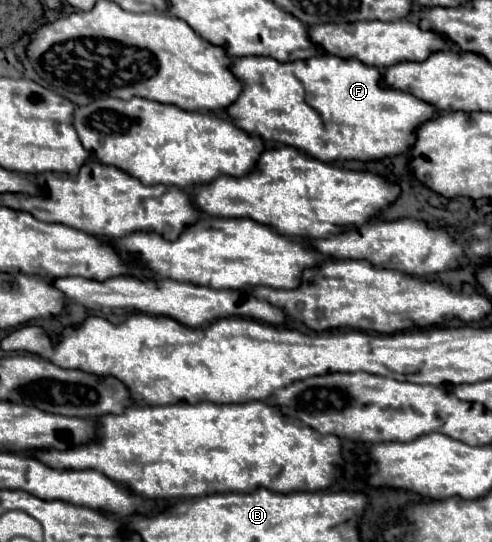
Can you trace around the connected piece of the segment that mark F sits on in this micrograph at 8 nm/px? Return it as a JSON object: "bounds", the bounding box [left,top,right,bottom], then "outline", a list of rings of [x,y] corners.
{"bounds":[225,55,435,161],"outline":[[[319,55],[311,59],[297,59],[289,63],[279,63],[271,57],[241,57],[231,63],[233,75],[241,81],[243,91],[239,103],[235,101],[225,109],[225,113],[249,135],[257,135],[263,141],[283,143],[323,161],[371,161],[389,155],[405,153],[415,143],[415,127],[435,113],[435,107],[419,101],[417,97],[379,87],[379,69],[367,67],[355,59],[341,59],[335,55]]]}

